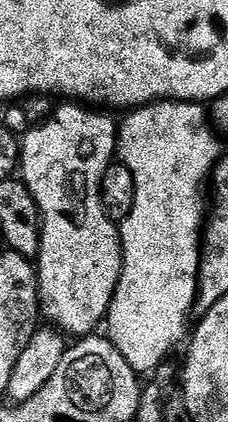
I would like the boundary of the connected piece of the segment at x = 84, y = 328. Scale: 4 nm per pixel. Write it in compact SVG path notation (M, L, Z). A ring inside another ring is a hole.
M60 103L53 108L52 114L45 121L41 121L39 125L31 126L27 131L28 134L23 134L21 143L20 143L20 168L18 170L19 176L22 178L24 182L24 186L28 188L30 191L30 195L34 195L34 203L38 207L38 211L40 212L40 255L38 258L38 280L40 283L40 311L41 314L46 318L47 324L49 326L55 327L61 334L67 335L69 338L72 336L72 339L79 339L81 337L87 337L89 335L95 334L97 332L96 329L105 324L108 308L110 307L110 303L114 299L114 291L118 287L118 279L122 275L122 259L124 258L124 252L122 251L122 243L120 242L120 230L118 228L117 222L111 221L110 218L106 215L106 211L104 210L104 204L102 203L102 195L100 194L100 188L102 187L102 175L108 169L109 165L113 164L114 158L118 153L118 121L117 118L112 118L113 114L108 111L101 111L96 107L89 107L84 103Z

